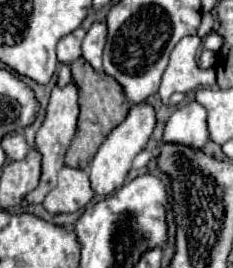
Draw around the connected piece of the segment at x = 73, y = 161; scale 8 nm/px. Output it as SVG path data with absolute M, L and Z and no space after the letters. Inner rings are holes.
M83 56L77 58L71 64L71 70L73 70L73 82L79 86L81 114L79 114L79 124L77 124L75 138L73 138L73 142L67 150L65 164L85 170L89 166L93 154L97 152L97 148L105 140L105 132L109 134L109 130L113 130L113 126L119 126L125 120L125 114L129 112L131 104L129 104L125 92L123 92L123 86L113 76L93 70L93 66Z

